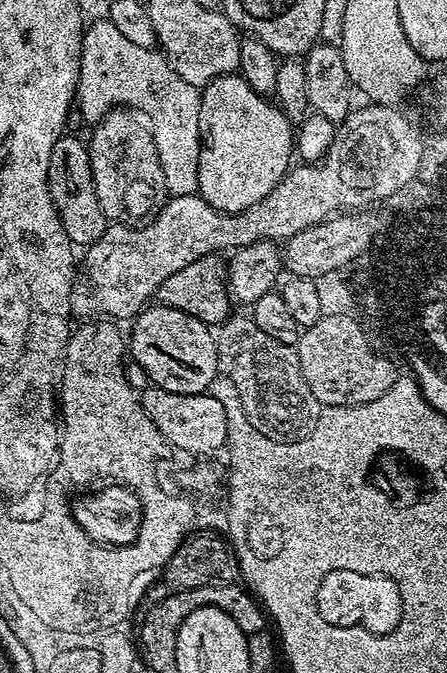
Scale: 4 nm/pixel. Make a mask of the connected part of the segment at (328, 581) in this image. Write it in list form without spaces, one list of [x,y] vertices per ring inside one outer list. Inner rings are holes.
[[[333,569],[318,582],[318,589],[314,592],[314,611],[316,616],[322,617],[323,624],[340,627],[345,632],[364,629],[371,634],[372,640],[384,640],[384,636],[397,629],[404,607],[401,591],[393,579],[384,575],[367,578],[354,570]]]

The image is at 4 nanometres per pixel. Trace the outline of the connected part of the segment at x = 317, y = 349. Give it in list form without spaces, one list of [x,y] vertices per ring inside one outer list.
[[[339,317],[333,320],[314,322],[314,326],[303,329],[300,341],[294,345],[298,362],[302,366],[302,378],[310,386],[310,394],[318,398],[321,406],[358,406],[382,398],[386,390],[398,378],[398,371],[389,361],[387,355],[377,359],[364,352],[361,335],[356,332],[354,324]]]

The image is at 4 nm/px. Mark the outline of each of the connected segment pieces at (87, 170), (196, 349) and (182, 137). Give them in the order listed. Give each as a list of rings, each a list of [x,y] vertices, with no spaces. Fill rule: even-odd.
[[[65,134],[58,142],[54,142],[48,167],[48,189],[58,218],[62,222],[62,230],[66,230],[73,245],[87,246],[102,238],[110,221],[102,210],[98,202],[98,194],[94,190],[90,154],[88,145],[83,139],[80,141],[76,136]]]
[[[159,302],[145,307],[139,316],[131,321],[130,356],[134,364],[143,370],[147,379],[170,394],[207,393],[214,378],[221,371],[220,355],[216,352],[216,338],[213,329],[182,310],[174,310]]]
[[[100,18],[87,25],[82,42],[82,58],[80,59],[80,77],[76,83],[75,107],[80,108],[80,116],[95,126],[112,111],[113,108],[125,107],[135,110],[146,117],[152,129],[154,146],[158,150],[158,158],[162,162],[164,187],[172,196],[190,196],[198,189],[198,158],[200,157],[200,127],[198,114],[200,113],[201,89],[184,82],[171,69],[168,61],[156,48],[137,46],[129,42],[106,18]]]

